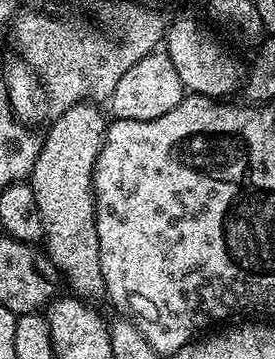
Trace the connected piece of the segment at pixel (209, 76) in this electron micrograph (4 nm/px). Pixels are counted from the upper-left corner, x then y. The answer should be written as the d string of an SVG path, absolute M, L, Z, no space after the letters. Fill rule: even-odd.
M177 19L168 24L163 40L164 50L169 60L175 65L175 73L179 73L179 81L185 86L186 92L195 95L207 95L211 99L220 100L228 91L238 90L243 79L243 71L237 68L237 63L196 23L193 19Z

